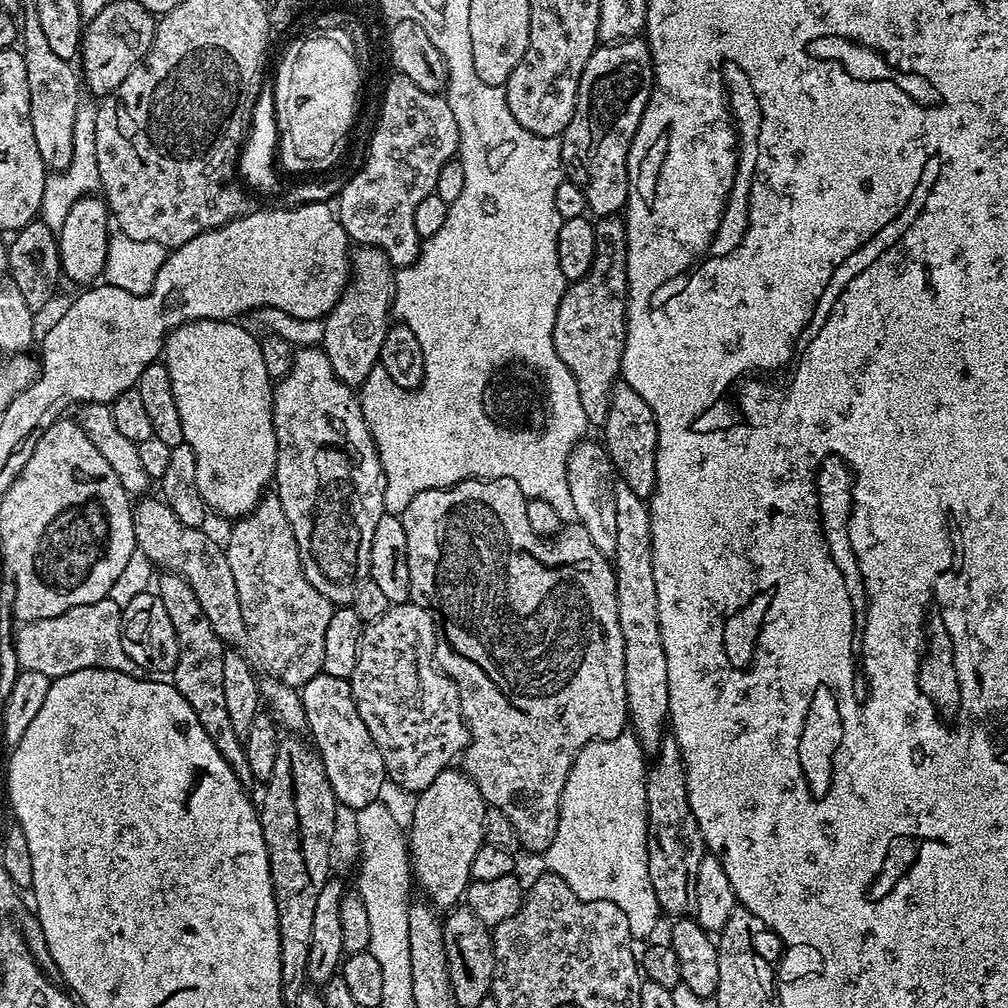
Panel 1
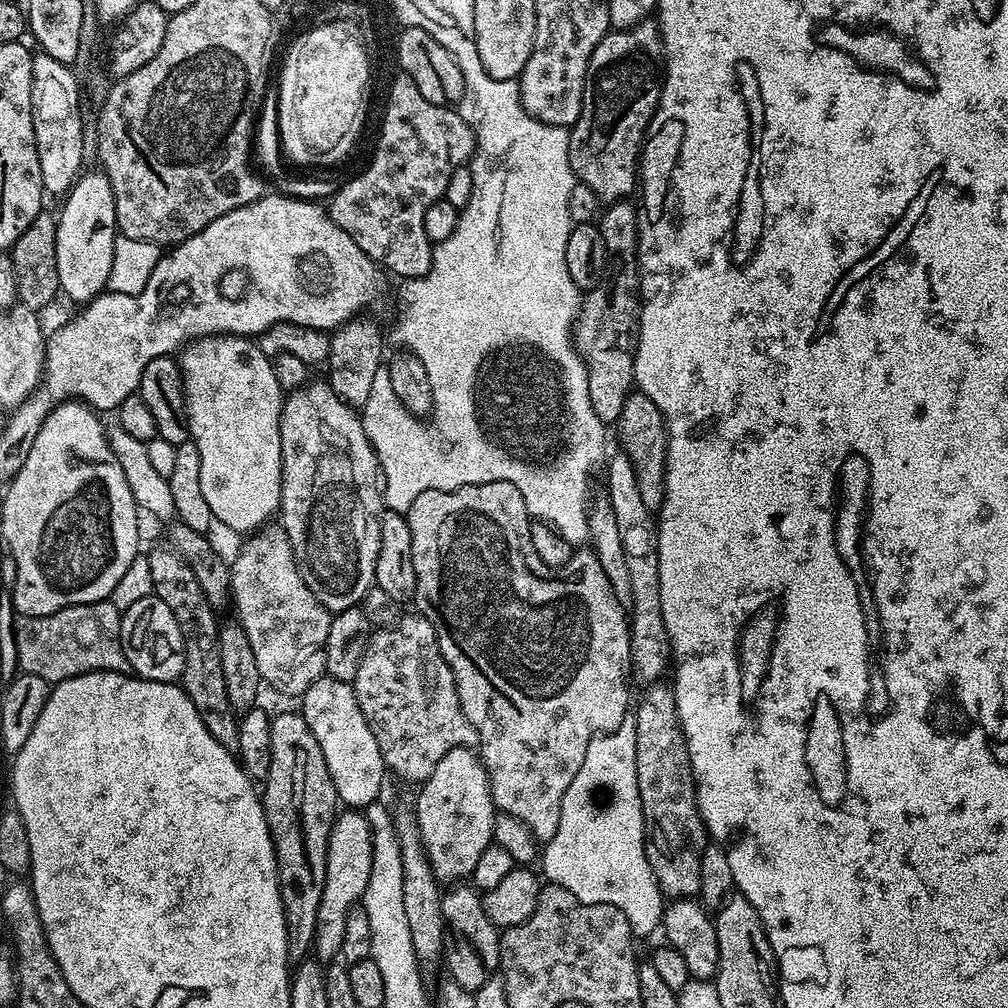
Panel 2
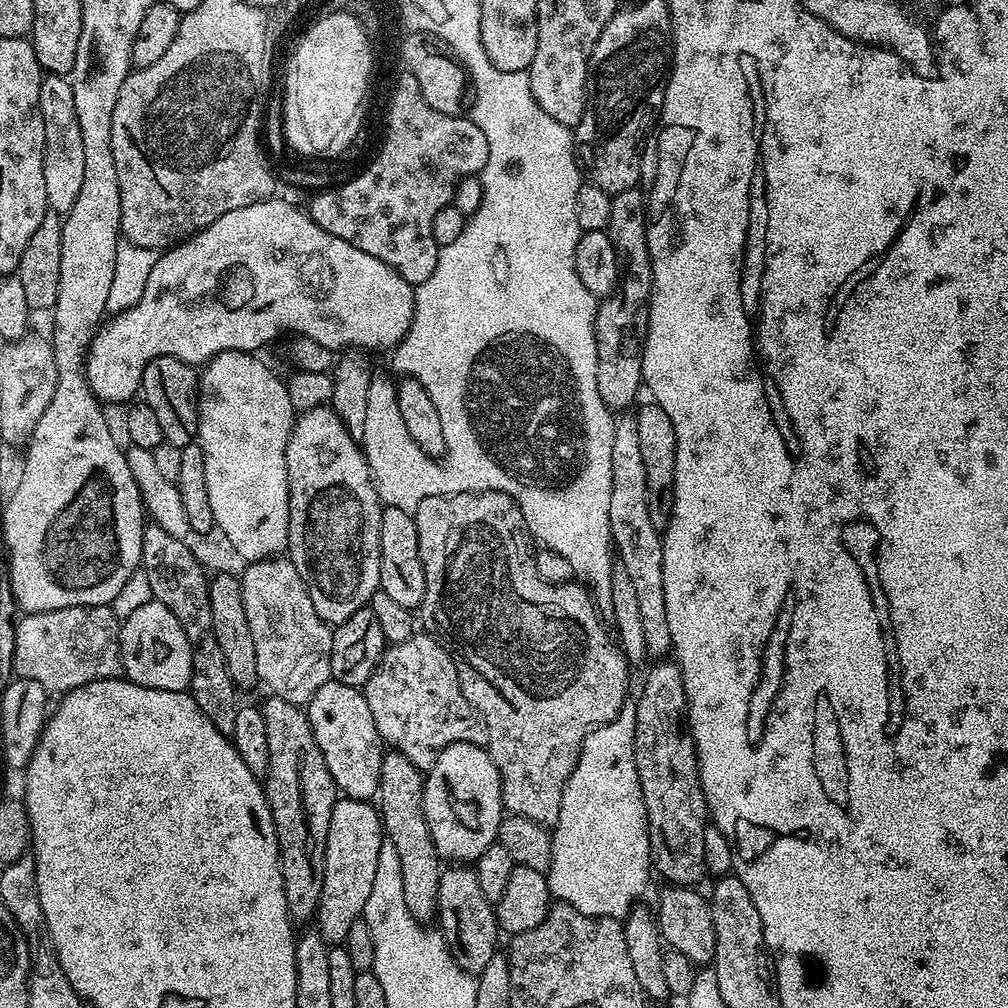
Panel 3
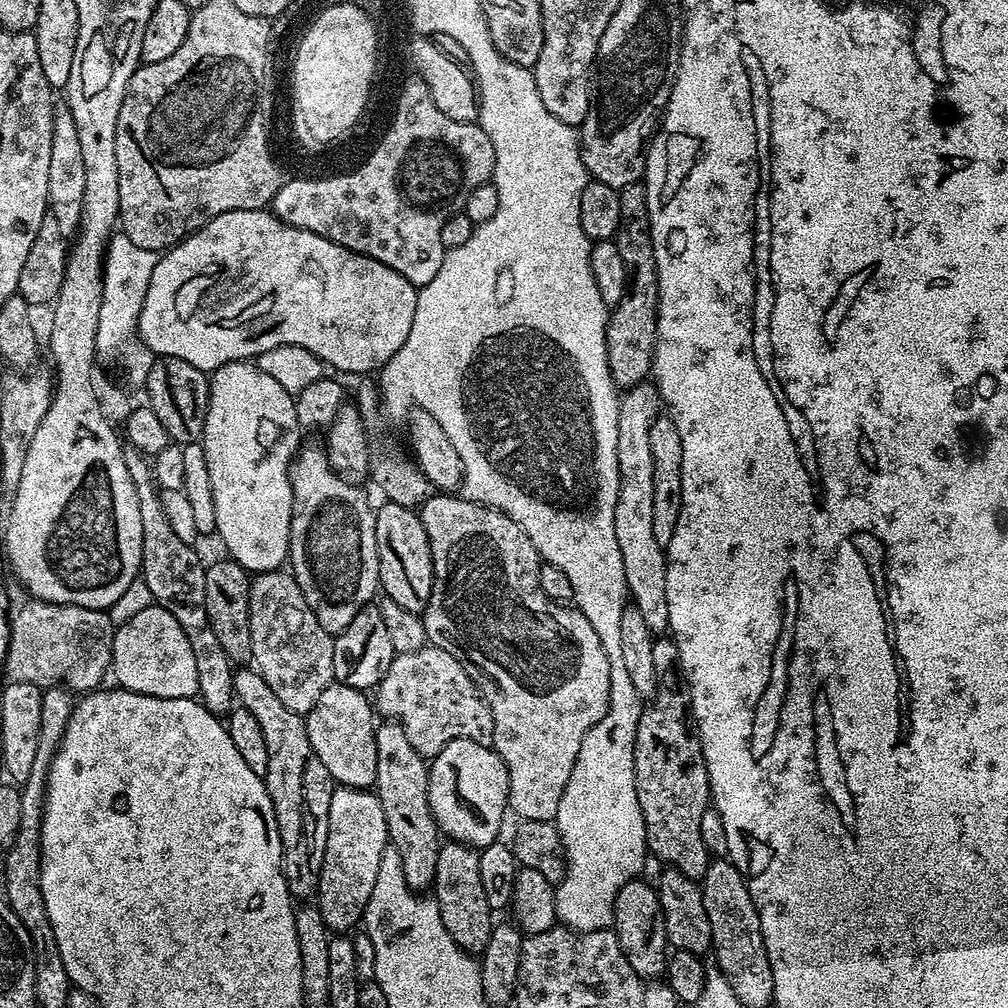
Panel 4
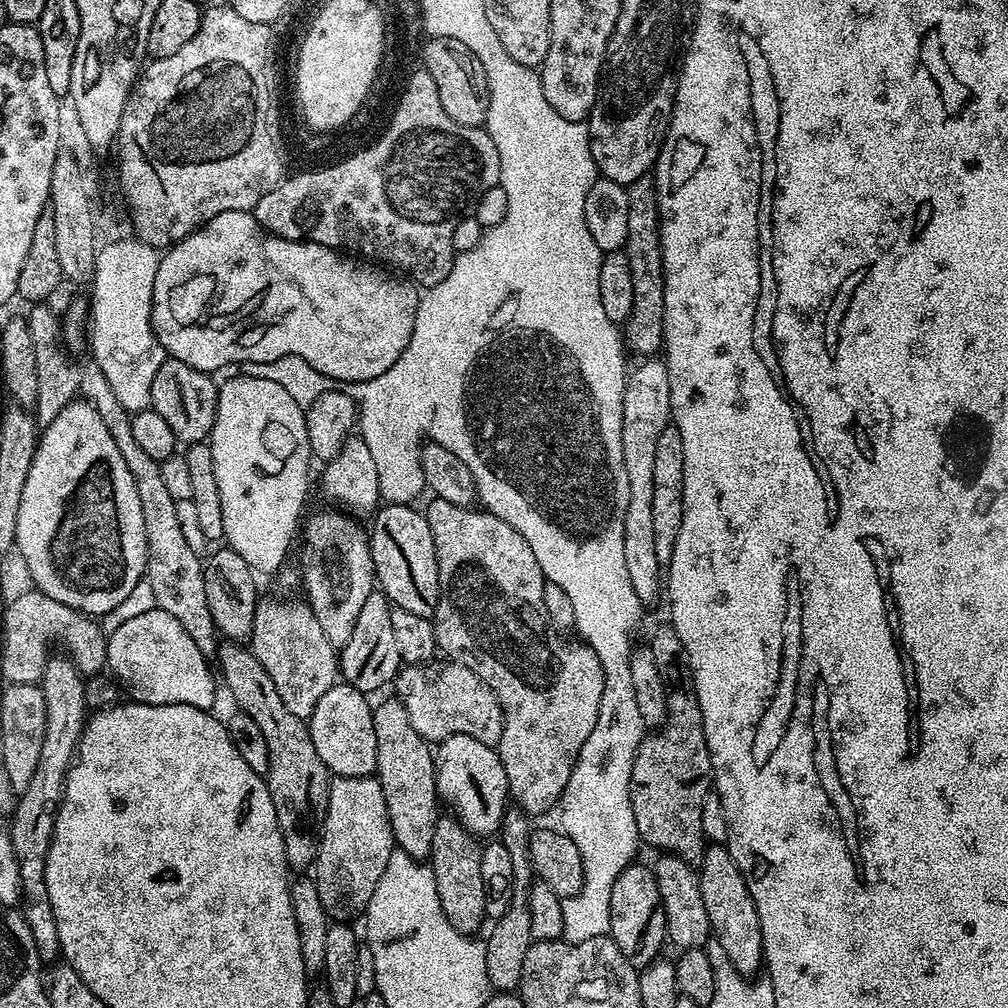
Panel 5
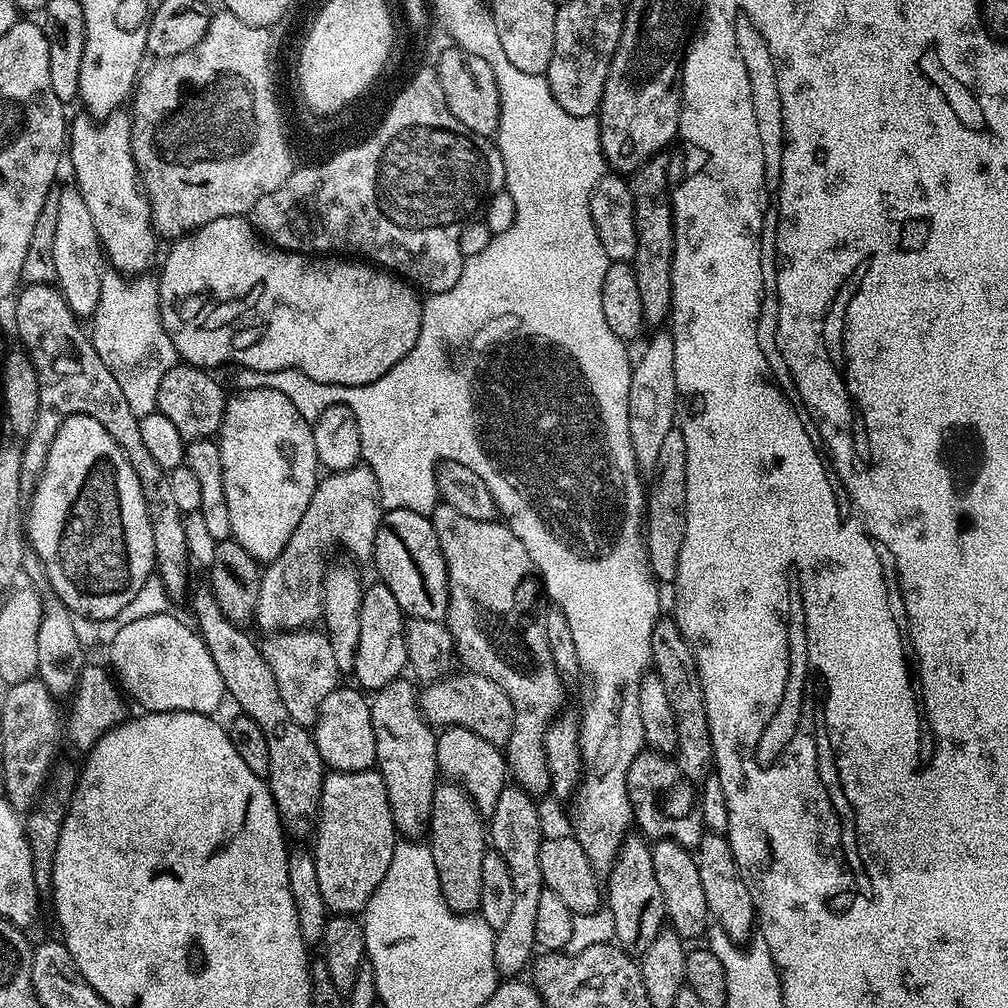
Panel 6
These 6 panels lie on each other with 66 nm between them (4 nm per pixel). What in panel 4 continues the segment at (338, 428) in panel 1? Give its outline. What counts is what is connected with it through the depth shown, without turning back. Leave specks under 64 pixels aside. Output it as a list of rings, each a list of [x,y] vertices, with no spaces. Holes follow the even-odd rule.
[[[305,443],[292,459],[288,477],[292,483],[292,517],[287,563],[318,622],[326,631],[335,634],[354,622],[354,614],[358,614],[358,610],[373,603],[380,588],[376,508],[368,501],[359,483],[343,480],[332,468],[329,455],[321,445],[319,448],[316,444]]]

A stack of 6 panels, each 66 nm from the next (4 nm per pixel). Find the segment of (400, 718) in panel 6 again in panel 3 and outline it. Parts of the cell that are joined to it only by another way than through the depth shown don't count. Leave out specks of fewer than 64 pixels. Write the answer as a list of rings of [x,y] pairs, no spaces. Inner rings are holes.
[[[385,751],[380,771],[380,785],[376,791],[380,821],[384,823],[384,835],[387,840],[394,842],[394,850],[398,850],[398,862],[402,866],[402,898],[406,898],[406,906],[414,919],[421,922],[432,922],[437,919],[438,882],[442,871],[440,855],[436,853],[434,842],[430,838],[430,830],[426,826],[424,813],[424,777],[425,773],[410,762],[400,752]]]

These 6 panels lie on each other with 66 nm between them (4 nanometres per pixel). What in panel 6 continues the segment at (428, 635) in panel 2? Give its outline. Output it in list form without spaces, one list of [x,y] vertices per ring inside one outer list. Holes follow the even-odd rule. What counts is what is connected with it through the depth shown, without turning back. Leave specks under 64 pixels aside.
[[[464,670],[461,673],[461,676],[449,674],[443,680],[433,680],[425,687],[428,688],[425,692],[423,689],[419,693],[420,708],[425,718],[433,726],[465,728],[478,734],[478,738],[486,738],[486,742],[507,745],[514,730],[514,706],[510,698],[506,698],[506,690],[476,672]]]

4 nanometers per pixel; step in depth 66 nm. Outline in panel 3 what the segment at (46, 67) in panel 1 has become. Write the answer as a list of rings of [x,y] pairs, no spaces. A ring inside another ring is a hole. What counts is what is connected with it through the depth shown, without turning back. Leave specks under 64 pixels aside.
[[[48,74],[40,81],[40,113],[46,130],[42,178],[46,178],[46,198],[53,212],[66,214],[82,190],[82,177],[86,157],[82,151],[82,130],[78,126],[78,113],[74,111],[74,90],[68,76]]]

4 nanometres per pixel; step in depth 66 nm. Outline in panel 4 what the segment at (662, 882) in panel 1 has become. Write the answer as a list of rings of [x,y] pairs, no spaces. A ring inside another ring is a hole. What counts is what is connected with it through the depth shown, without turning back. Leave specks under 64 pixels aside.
[[[657,639],[654,670],[658,687],[655,696],[640,714],[634,742],[634,778],[638,806],[642,806],[642,818],[646,822],[649,853],[653,857],[656,855],[661,865],[700,882],[710,863],[706,842],[702,842],[702,814],[710,807],[708,775],[700,737],[690,723],[690,701],[688,696],[680,696],[680,688],[676,688],[681,670],[672,668],[672,660],[680,660],[675,640]]]

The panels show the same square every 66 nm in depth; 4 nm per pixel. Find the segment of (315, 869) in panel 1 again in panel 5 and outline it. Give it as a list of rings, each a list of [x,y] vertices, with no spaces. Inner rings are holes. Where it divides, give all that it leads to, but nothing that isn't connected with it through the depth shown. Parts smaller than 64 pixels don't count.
[[[224,642],[218,648],[220,672],[230,695],[236,699],[235,707],[245,712],[266,734],[266,746],[270,750],[268,767],[268,789],[274,802],[278,826],[284,843],[284,853],[289,869],[311,869],[316,863],[316,848],[320,844],[320,829],[328,805],[330,773],[328,767],[318,758],[310,730],[298,714],[290,714],[274,686],[270,674],[266,674],[262,662],[251,650],[240,642]]]

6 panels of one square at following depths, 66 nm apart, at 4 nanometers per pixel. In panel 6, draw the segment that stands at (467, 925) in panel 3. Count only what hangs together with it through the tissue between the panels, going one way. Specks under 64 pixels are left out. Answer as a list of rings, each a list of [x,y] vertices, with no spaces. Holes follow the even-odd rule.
[[[437,783],[426,843],[434,854],[442,894],[453,912],[475,913],[482,902],[482,858],[489,851],[490,841],[486,835],[485,817],[459,784]]]

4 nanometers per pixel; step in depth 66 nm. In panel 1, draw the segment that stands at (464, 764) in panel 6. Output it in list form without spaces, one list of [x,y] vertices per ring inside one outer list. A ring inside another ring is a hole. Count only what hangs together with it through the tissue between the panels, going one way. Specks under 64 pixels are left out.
[[[455,767],[444,769],[426,790],[415,797],[416,809],[412,812],[412,828],[407,833],[408,855],[412,857],[412,875],[415,883],[425,892],[427,903],[437,910],[451,910],[465,899],[472,880],[474,854],[485,844],[484,814],[486,805],[478,786],[462,770],[455,772]]]

